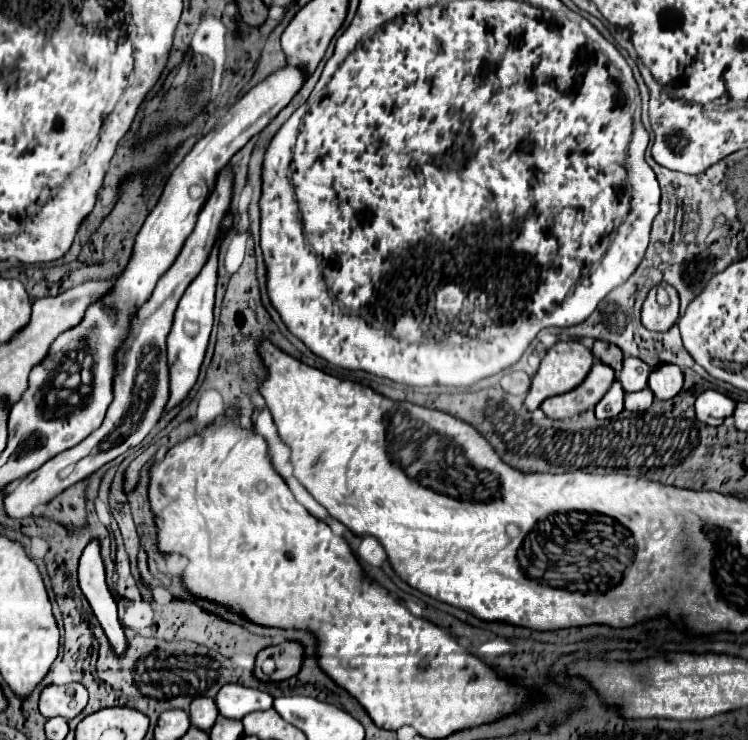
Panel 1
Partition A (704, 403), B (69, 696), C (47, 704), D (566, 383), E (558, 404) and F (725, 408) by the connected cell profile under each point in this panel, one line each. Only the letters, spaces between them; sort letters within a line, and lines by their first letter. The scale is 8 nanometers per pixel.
A F
B C
D
E

